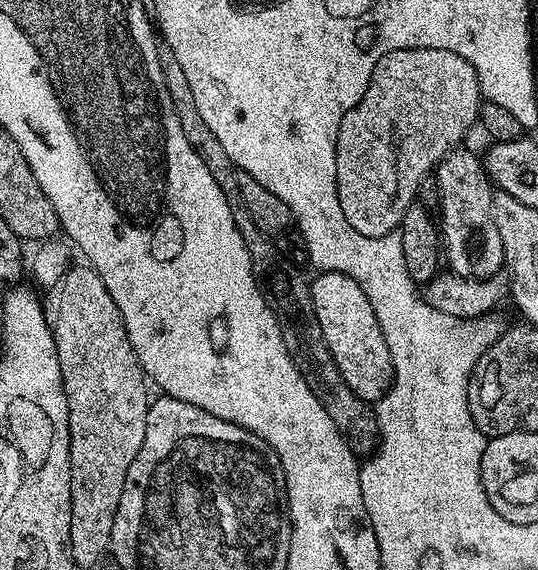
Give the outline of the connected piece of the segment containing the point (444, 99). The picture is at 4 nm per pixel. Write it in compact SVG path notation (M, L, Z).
M404 48L403 50L395 50L391 54L384 56L375 66L373 71L373 83L371 85L371 94L364 96L357 105L343 118L343 122L339 126L339 138L337 139L337 157L335 158L335 174L337 175L337 196L341 199L343 206L343 214L347 218L347 222L351 222L351 226L355 226L355 230L359 234L363 234L367 238L385 238L390 234L396 233L401 227L401 219L403 214L418 199L419 193L422 191L421 183L425 180L425 175L430 175L431 170L436 169L437 165L462 143L461 140L469 132L472 124L478 123L478 112L481 109L483 97L481 95L481 86L475 66L471 66L471 62L467 62L463 58L459 58L459 54L455 54L451 50L431 50L430 48Z

